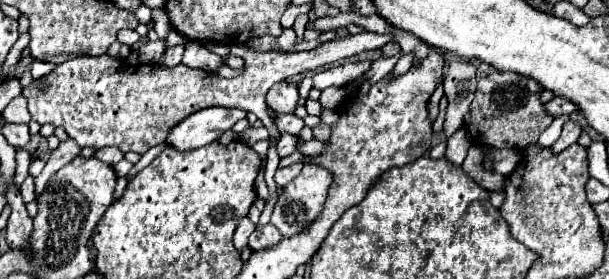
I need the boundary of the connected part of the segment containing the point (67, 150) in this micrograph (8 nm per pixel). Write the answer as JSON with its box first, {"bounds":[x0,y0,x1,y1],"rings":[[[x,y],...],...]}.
{"bounds":[36,138,80,196],"rings":[[[70,138],[66,140],[66,142],[62,142],[52,154],[50,154],[50,160],[46,162],[46,168],[42,170],[42,174],[36,178],[36,196],[40,196],[40,192],[44,190],[44,186],[46,186],[46,182],[48,182],[48,178],[56,172],[56,170],[60,170],[64,164],[68,164],[68,162],[72,162],[78,154],[80,154],[80,146],[76,146],[76,142],[72,142]]]}

